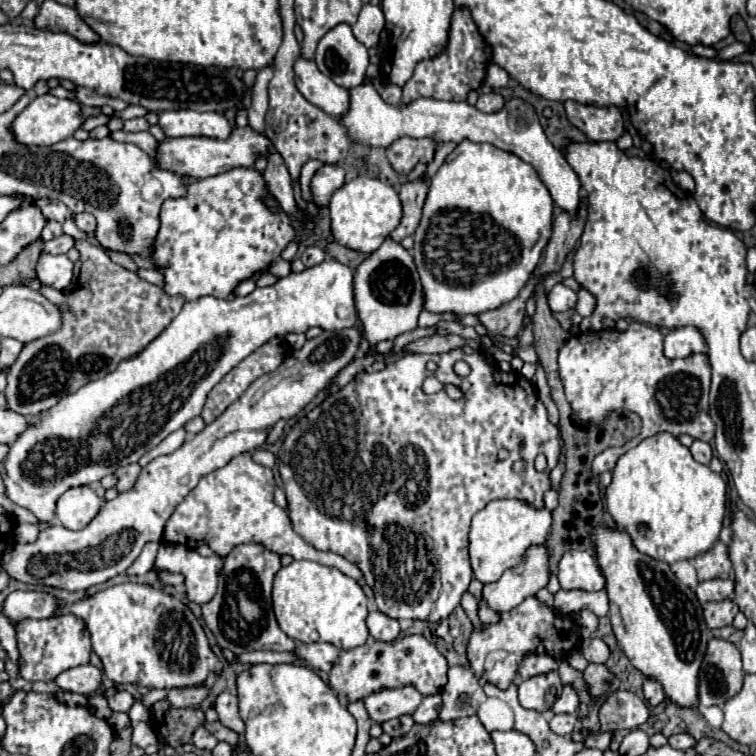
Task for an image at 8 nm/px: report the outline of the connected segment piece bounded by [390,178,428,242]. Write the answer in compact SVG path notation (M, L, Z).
M422 178L410 180L410 182L402 182L402 190L400 190L400 200L402 200L402 220L400 226L390 234L392 240L400 242L402 238L414 234L420 216L422 216L422 206L428 194L428 182Z

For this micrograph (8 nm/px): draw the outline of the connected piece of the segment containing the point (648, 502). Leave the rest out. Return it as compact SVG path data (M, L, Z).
M668 432L654 434L650 438L644 438L636 448L630 448L624 452L614 470L612 470L612 482L606 488L606 508L614 522L626 530L634 542L634 546L656 560L674 564L682 558L694 558L698 554L704 554L710 550L718 534L722 530L722 520L726 514L726 484L720 478L720 474L712 472L708 466L696 462L686 446L678 442L676 436Z

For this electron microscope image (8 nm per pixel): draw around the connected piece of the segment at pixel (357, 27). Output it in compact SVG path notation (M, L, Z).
M366 4L360 10L358 22L352 26L352 32L366 48L372 48L378 44L382 28L384 28L384 14L382 14L380 6Z

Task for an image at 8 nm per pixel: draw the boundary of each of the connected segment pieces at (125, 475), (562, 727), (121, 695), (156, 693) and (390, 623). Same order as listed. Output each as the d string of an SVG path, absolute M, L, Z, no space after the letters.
M132 464L132 466L122 466L120 470L116 470L116 478L118 478L118 482L116 482L116 490L118 492L126 492L126 490L132 490L132 486L136 484L136 480L138 480L138 474L140 474L140 470L142 470L142 466L140 464Z
M554 714L550 718L550 728L560 734L560 736L568 736L572 734L572 730L576 728L578 724L578 718L574 714Z
M120 690L108 700L108 704L110 704L110 708L114 712L128 712L130 706L134 704L134 696L130 692L126 692L126 690Z
M148 690L148 692L140 698L140 702L142 702L146 708L152 708L154 702L164 700L164 696L166 696L166 690Z
M370 612L368 614L368 630L370 630L370 636L374 640L380 640L380 642L392 642L400 636L400 626L398 626L398 620L382 614L382 612Z

